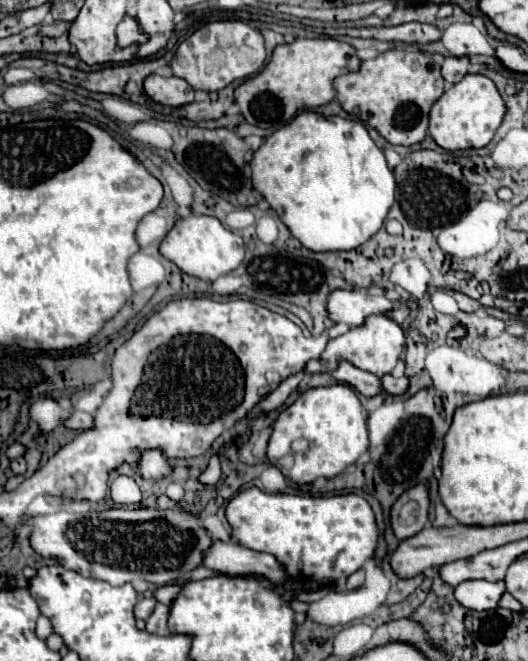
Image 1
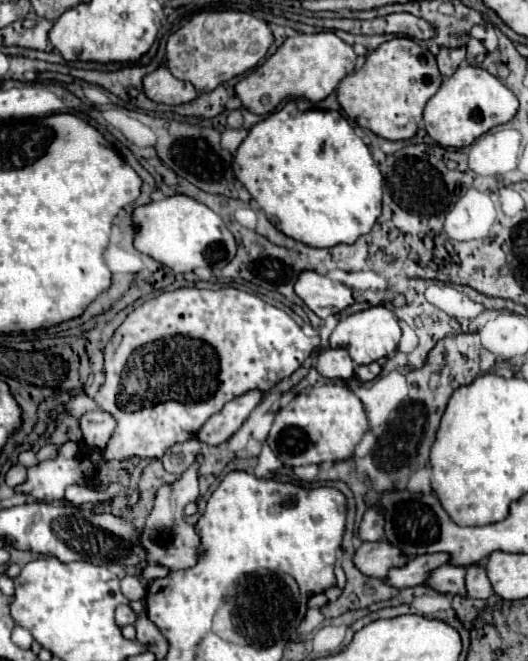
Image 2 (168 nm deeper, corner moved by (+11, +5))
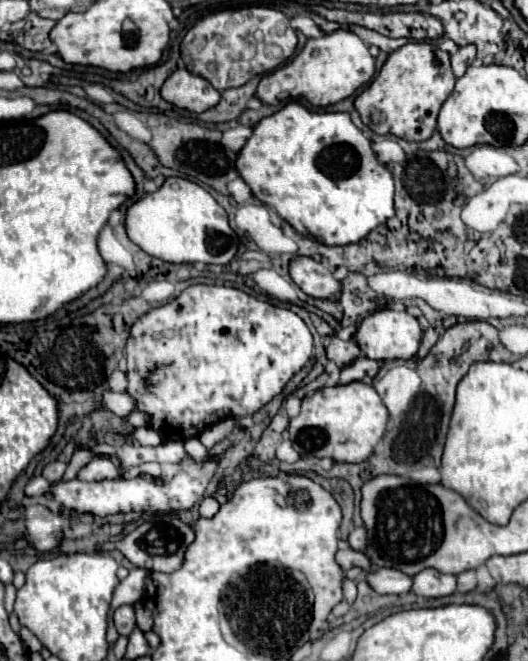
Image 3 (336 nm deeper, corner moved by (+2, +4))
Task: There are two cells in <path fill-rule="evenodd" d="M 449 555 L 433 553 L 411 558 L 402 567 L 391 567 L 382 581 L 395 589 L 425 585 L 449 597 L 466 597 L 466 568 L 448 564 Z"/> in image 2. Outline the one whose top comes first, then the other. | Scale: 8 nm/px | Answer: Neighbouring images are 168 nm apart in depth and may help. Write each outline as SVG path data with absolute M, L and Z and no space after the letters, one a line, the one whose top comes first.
M433 553L411 558L402 567L391 567L382 581L395 589L422 585L429 571L448 564L449 555Z
M446 564L429 571L427 578L422 585L430 587L439 594L448 594L449 597L459 595L466 597L465 590L466 568L456 567L456 565Z

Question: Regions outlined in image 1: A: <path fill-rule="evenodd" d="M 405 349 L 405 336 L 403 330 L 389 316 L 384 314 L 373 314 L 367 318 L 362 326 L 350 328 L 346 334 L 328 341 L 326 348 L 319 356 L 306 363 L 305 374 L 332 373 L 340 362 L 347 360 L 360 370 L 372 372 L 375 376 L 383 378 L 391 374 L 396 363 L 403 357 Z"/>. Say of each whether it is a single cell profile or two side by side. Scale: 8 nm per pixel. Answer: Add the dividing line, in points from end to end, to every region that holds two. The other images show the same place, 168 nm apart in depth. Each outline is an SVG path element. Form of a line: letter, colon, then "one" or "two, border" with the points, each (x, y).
A: one

